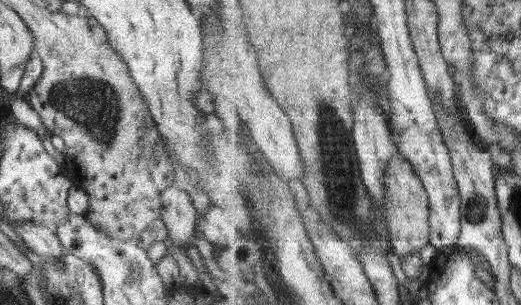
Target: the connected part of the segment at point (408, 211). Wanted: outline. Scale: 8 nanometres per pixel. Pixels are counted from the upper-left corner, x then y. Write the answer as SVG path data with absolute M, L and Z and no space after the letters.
M404 154L394 155L388 165L386 175L386 191L388 205L386 205L386 220L393 239L393 247L400 257L418 253L431 243L433 236L432 213L433 203L429 189L419 177L415 166L409 162Z

